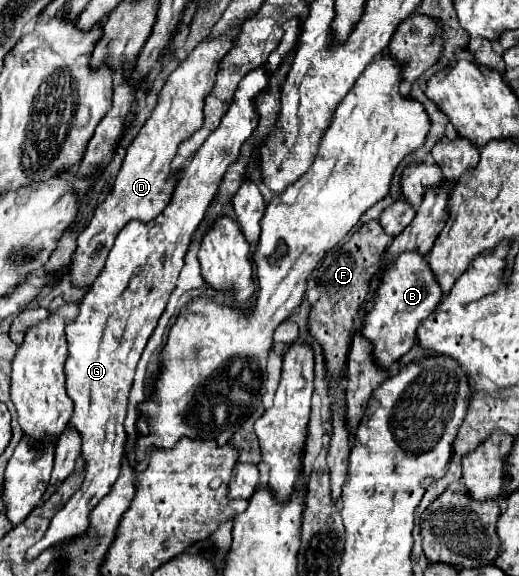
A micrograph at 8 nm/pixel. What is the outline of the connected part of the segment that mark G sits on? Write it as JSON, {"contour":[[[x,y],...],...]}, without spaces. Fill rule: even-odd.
{"contour":[[[300,18],[284,22],[282,28],[282,42],[268,56],[266,64],[248,72],[242,78],[234,94],[234,102],[222,116],[218,128],[206,138],[206,142],[198,148],[190,164],[182,170],[172,200],[168,202],[164,212],[150,222],[132,220],[120,230],[108,254],[104,270],[80,302],[78,318],[66,326],[70,350],[66,362],[66,390],[74,402],[74,414],[68,426],[74,428],[82,438],[84,482],[70,496],[66,506],[52,518],[44,538],[26,552],[26,560],[34,560],[44,550],[66,544],[84,534],[90,528],[90,512],[106,494],[110,494],[114,482],[120,476],[126,444],[124,418],[136,364],[142,356],[142,350],[150,334],[158,324],[158,316],[162,316],[168,298],[176,288],[178,274],[184,266],[184,254],[188,250],[194,230],[204,220],[204,214],[212,204],[228,166],[238,160],[242,144],[254,134],[258,126],[260,116],[256,110],[256,98],[268,88],[270,76],[296,48],[296,38],[300,34]],[[158,220],[160,230],[154,236],[148,236],[148,232],[158,224]]]}

